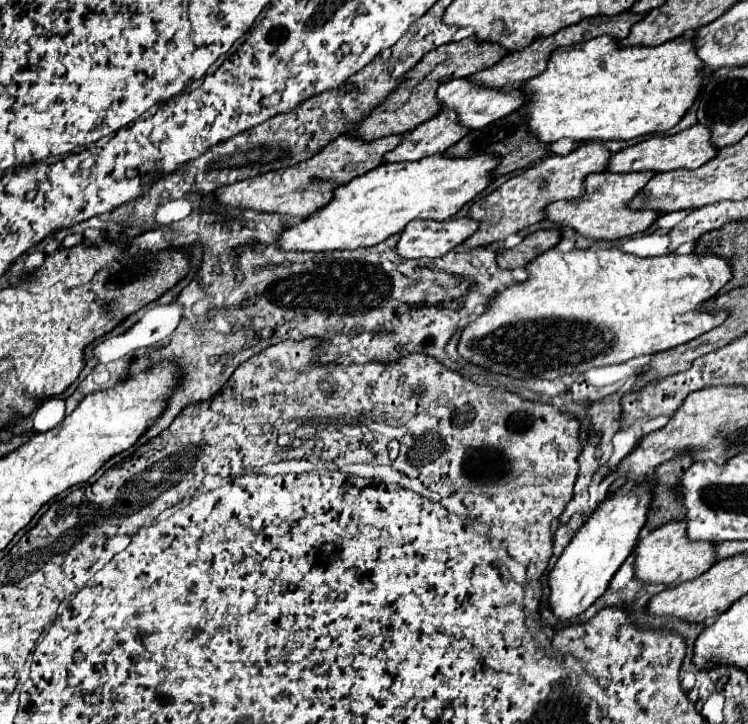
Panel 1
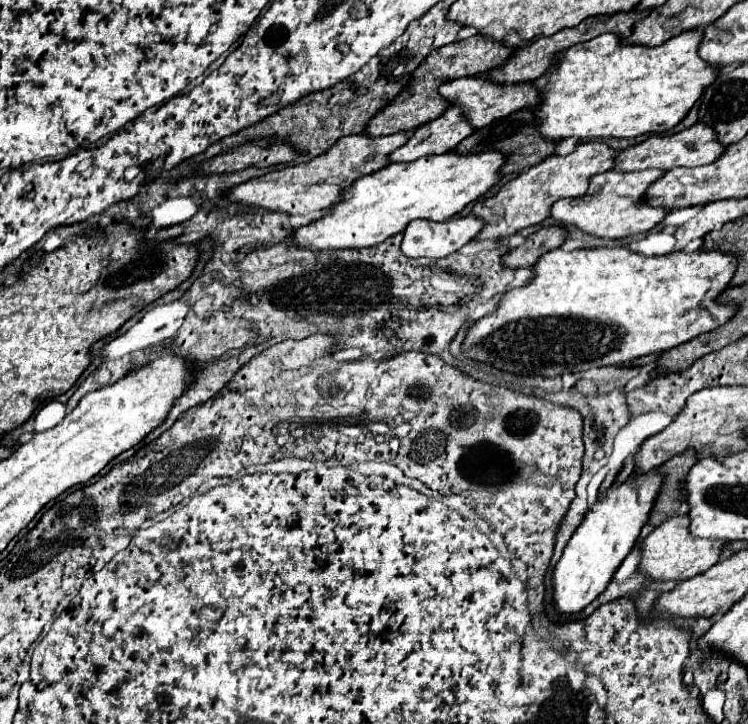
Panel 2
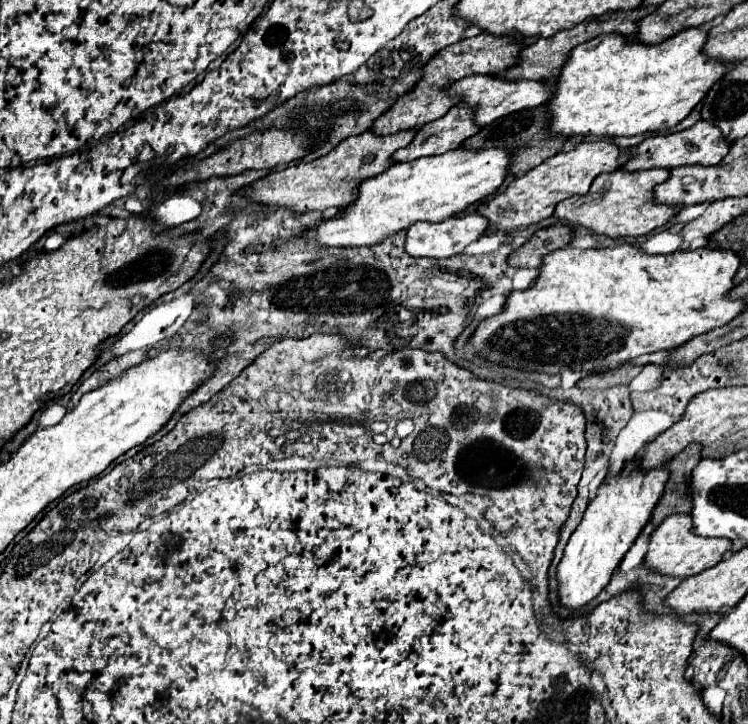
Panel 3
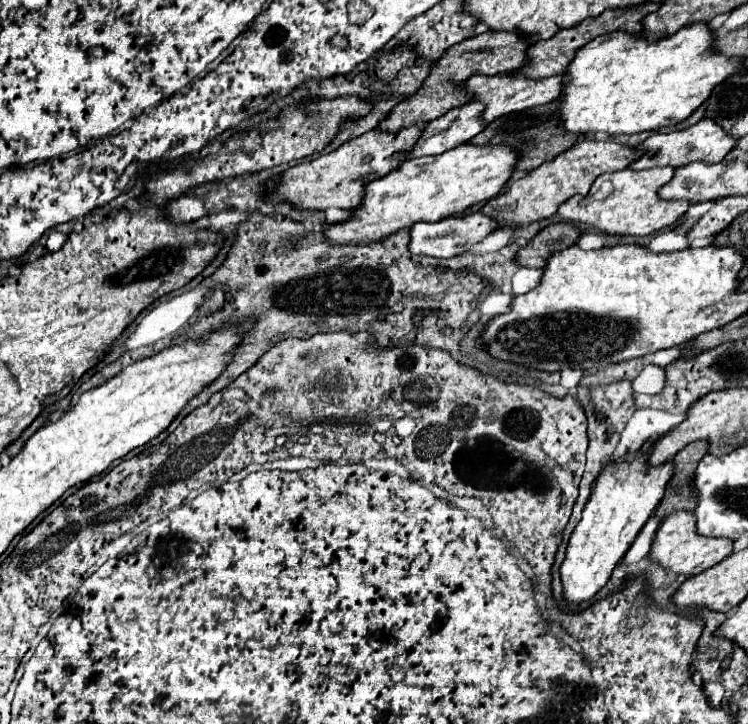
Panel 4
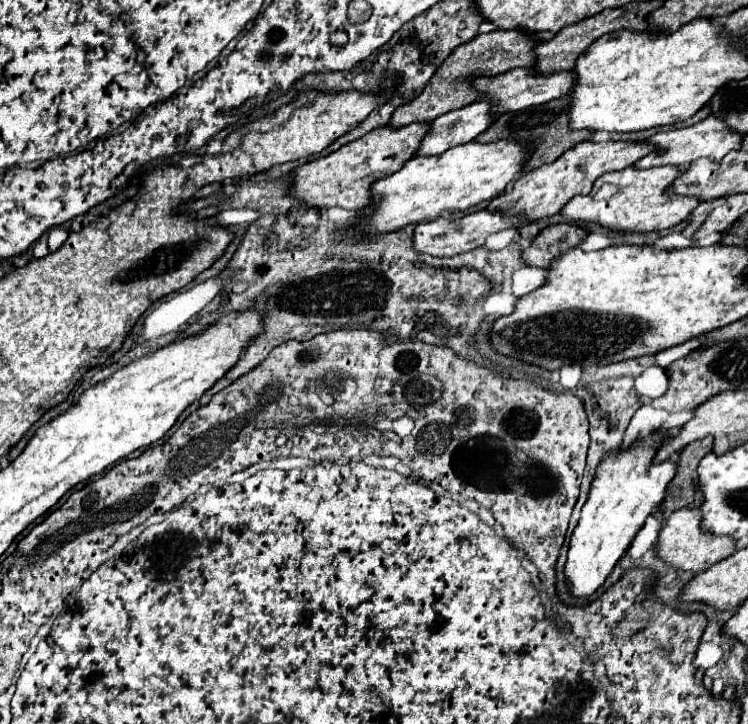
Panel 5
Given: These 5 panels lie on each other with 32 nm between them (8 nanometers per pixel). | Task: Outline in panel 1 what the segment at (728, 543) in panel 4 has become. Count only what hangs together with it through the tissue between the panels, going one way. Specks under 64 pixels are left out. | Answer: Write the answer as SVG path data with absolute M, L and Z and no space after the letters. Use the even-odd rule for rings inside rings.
M684 520L668 522L664 528L656 528L656 532L650 532L646 538L638 540L634 548L634 576L636 580L644 584L682 584L688 582L700 574L704 574L716 560L712 556L712 544L692 542L688 536L684 536Z

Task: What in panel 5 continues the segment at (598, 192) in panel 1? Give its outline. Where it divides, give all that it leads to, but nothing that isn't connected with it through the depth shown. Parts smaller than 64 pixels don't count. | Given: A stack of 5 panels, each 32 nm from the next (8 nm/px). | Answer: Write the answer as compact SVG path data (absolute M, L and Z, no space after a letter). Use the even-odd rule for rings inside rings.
M662 166L662 168L652 168L652 170L636 170L636 168L624 168L618 172L608 172L600 176L594 182L594 188L588 196L574 196L562 210L560 214L570 218L570 220L580 220L580 222L590 222L598 224L608 230L618 230L618 232L636 232L636 234L648 234L654 230L664 230L664 226L674 226L682 218L688 216L688 212L700 202L696 198L676 198L676 196L664 196L664 188L672 184L680 168L676 166ZM604 182L610 182L618 188L618 192L602 202L598 202L594 196L600 190Z

